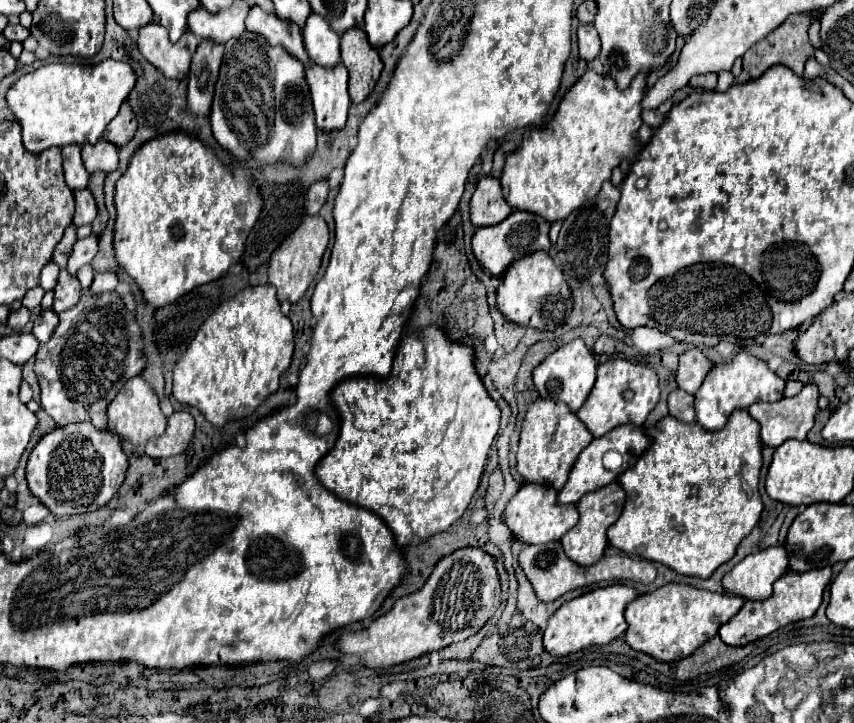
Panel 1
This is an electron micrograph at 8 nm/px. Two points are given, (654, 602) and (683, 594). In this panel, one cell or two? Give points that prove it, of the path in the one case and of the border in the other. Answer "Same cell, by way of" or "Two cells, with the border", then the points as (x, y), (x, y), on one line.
Same cell, by way of (669, 587)

